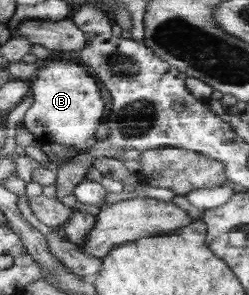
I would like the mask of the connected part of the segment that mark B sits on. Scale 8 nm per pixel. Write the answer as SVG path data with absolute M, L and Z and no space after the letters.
M56 54L48 58L30 81L33 103L26 111L23 119L24 127L36 137L38 143L58 143L70 150L70 146L78 150L92 148L96 144L94 135L98 128L98 120L104 118L106 102L100 94L96 78L88 76L86 66L73 61L66 55Z

